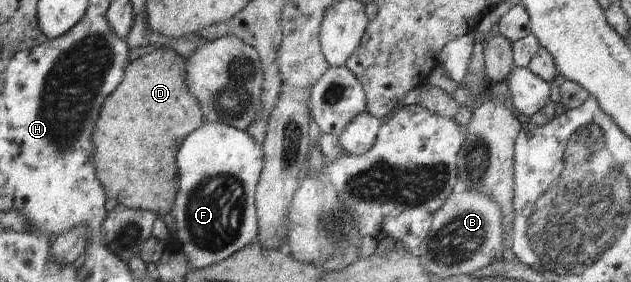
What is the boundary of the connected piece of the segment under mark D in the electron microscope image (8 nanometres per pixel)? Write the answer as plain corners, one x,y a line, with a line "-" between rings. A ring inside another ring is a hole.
156,48
151,53
134,59
126,69
126,78
118,90
104,102
100,120
96,122
94,166
108,198
136,210
146,210
164,216
172,212
176,194
176,154
180,142
196,128
204,126
204,116
198,100
186,86
186,58
174,49

